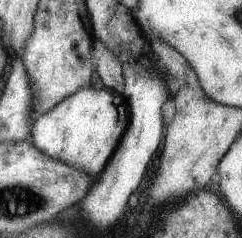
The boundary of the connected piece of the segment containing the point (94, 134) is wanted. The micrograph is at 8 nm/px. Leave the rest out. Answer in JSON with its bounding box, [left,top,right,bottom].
[29,86,128,176]

